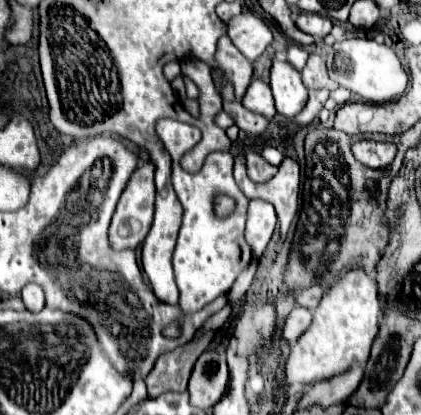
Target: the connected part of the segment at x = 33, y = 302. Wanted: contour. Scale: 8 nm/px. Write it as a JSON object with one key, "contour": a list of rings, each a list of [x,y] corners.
{"contour":[[[27,284],[21,290],[21,298],[23,304],[29,312],[41,312],[41,308],[45,306],[45,296],[43,296],[43,288],[39,288],[37,284]]]}

